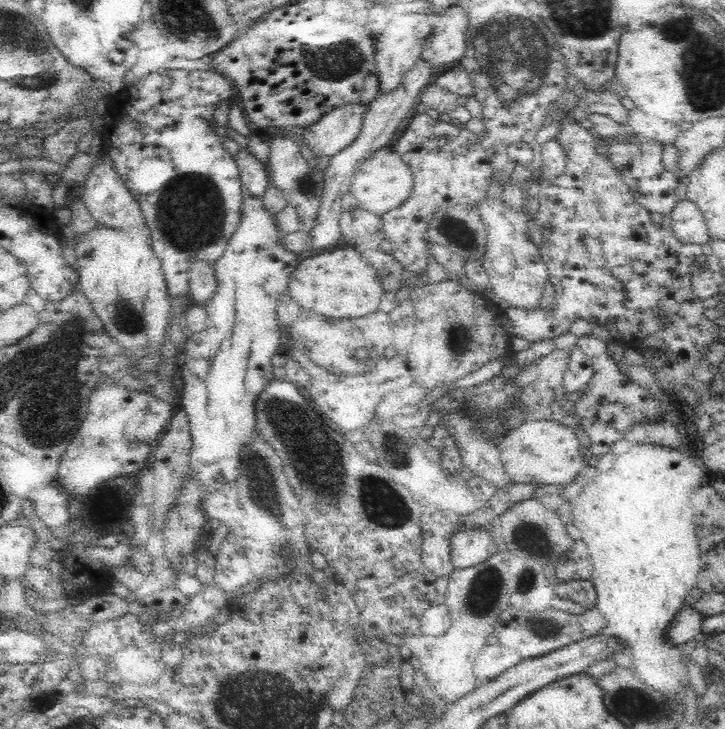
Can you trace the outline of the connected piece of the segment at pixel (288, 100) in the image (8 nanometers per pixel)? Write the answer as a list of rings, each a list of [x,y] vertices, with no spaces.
[[[298,6],[282,8],[286,12],[280,12],[280,16],[284,14],[286,20],[280,20],[276,24],[276,10],[260,16],[258,22],[242,26],[238,36],[224,51],[199,67],[226,76],[232,86],[236,86],[244,110],[244,127],[288,127],[302,133],[333,108],[350,103],[370,106],[380,90],[375,62],[376,35],[366,19],[357,15],[342,17],[338,14],[330,14],[334,18],[328,18],[322,14],[310,14],[308,10],[302,10]]]

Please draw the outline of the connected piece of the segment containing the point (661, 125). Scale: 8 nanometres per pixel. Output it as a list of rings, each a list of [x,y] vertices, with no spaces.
[[[630,105],[627,109],[627,123],[627,135],[642,135],[660,144],[671,144],[680,134],[678,123],[655,119]]]

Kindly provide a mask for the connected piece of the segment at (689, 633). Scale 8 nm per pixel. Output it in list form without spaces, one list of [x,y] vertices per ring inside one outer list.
[[[690,599],[678,612],[672,625],[668,626],[668,641],[674,645],[696,641],[701,634],[704,620],[705,617],[695,610],[693,600]]]

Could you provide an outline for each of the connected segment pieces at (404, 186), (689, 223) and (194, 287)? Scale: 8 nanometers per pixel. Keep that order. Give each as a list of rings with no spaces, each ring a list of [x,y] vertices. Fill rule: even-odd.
[[[382,149],[365,160],[353,174],[351,186],[348,188],[349,204],[352,206],[356,202],[352,208],[362,206],[364,211],[382,216],[406,202],[412,188],[413,174],[410,168],[400,162],[398,154],[390,152],[390,149]]]
[[[684,195],[674,205],[666,225],[682,244],[696,244],[707,247],[709,232],[704,215]]]
[[[196,261],[189,268],[189,302],[204,307],[217,289],[214,265],[208,261]]]

